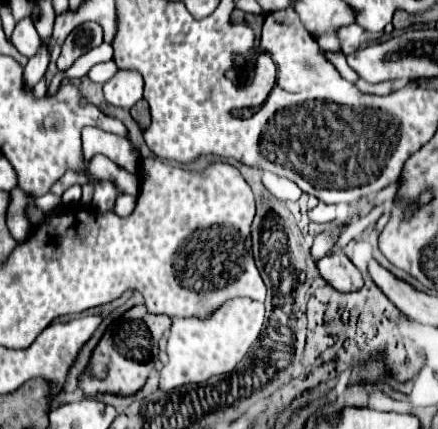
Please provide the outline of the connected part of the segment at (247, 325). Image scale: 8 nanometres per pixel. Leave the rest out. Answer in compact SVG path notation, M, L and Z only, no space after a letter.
M231 300L221 306L209 320L199 318L173 318L171 336L167 342L169 362L161 370L161 388L173 390L183 384L205 382L211 376L231 372L251 344L259 338L265 322L265 306L255 300Z

